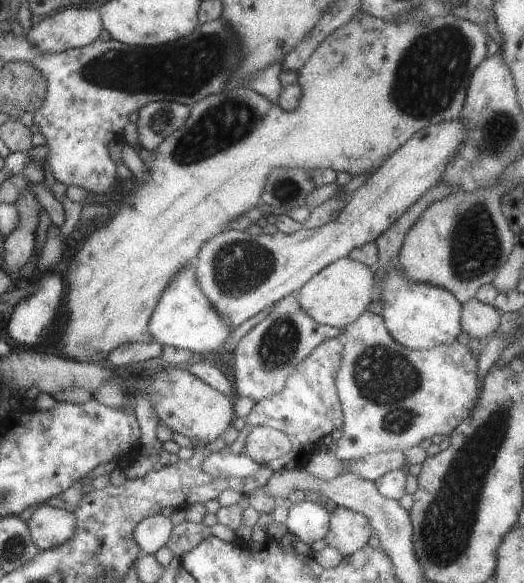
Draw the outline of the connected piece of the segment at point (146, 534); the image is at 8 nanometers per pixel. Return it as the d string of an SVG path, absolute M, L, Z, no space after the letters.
M159 513L140 520L133 528L132 537L141 554L153 555L159 550L166 543L172 526L169 517Z

